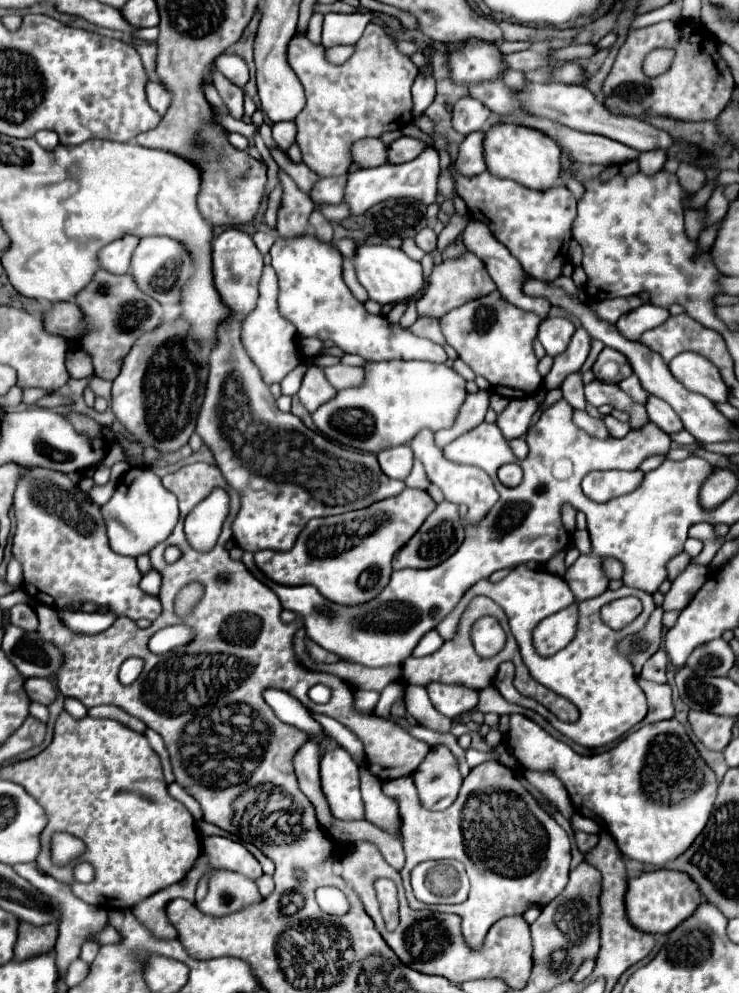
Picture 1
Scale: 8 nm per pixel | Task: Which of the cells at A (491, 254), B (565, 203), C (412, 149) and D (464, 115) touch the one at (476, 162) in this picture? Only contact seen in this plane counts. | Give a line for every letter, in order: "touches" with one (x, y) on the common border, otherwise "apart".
A: apart
B: touches (466, 175)
C: apart
D: touches (474, 131)

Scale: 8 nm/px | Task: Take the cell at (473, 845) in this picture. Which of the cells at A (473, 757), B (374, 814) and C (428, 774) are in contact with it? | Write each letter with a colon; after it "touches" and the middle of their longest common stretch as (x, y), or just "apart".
A: touches (483, 762)
B: touches (396, 800)
C: touches (432, 809)

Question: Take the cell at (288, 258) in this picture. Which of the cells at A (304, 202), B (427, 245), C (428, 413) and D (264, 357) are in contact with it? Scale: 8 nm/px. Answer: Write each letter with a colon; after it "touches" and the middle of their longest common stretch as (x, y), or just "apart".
A: touches (294, 235)
B: apart
C: touches (405, 360)
D: touches (277, 302)

